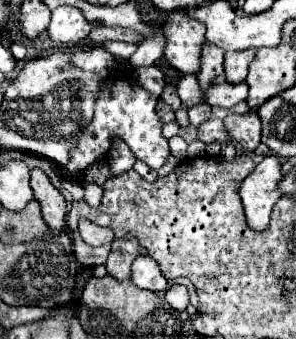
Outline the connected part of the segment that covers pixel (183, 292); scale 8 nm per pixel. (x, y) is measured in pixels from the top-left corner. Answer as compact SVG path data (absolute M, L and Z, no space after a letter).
M173 285L167 289L165 293L165 299L167 303L177 309L177 311L183 311L187 305L189 305L189 295L187 295L187 287L185 285Z

